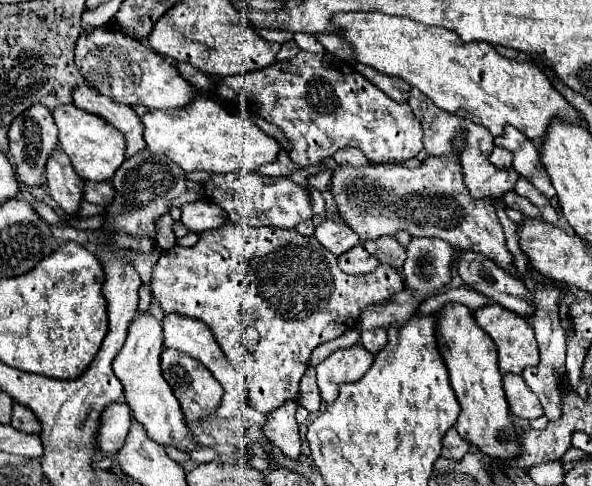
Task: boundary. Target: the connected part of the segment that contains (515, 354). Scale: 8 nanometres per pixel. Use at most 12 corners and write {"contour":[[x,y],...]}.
{"contour":[[499,303],[475,311],[501,373],[539,363],[529,321]]}

